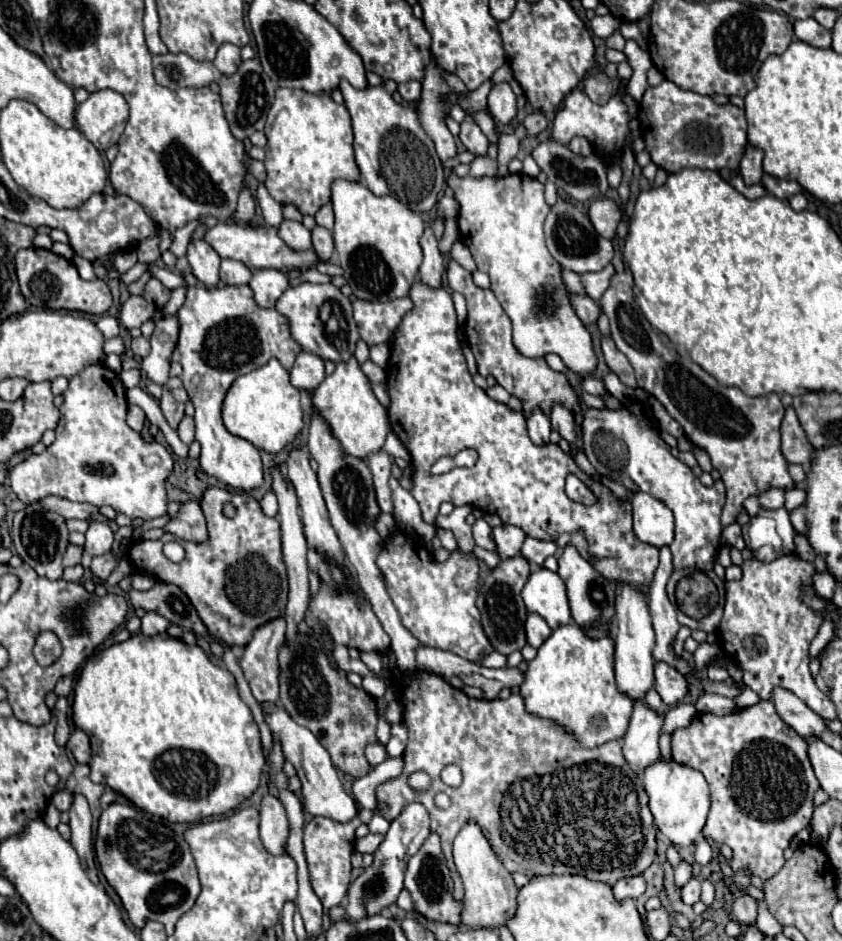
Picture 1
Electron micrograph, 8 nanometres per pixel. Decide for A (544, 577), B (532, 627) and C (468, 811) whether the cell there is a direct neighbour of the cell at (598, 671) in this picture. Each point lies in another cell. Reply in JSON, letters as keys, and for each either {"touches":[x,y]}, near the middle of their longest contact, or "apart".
{"A":{"touches":[563,624]},"B":{"touches":[545,639]},"C":{"touches":[563,727]}}

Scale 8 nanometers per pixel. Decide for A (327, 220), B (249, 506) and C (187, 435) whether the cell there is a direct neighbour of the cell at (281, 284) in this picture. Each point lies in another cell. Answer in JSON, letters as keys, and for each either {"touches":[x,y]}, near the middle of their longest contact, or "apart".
{"A":"apart","B":{"touches":[232,489]},"C":{"touches":[194,427]}}

